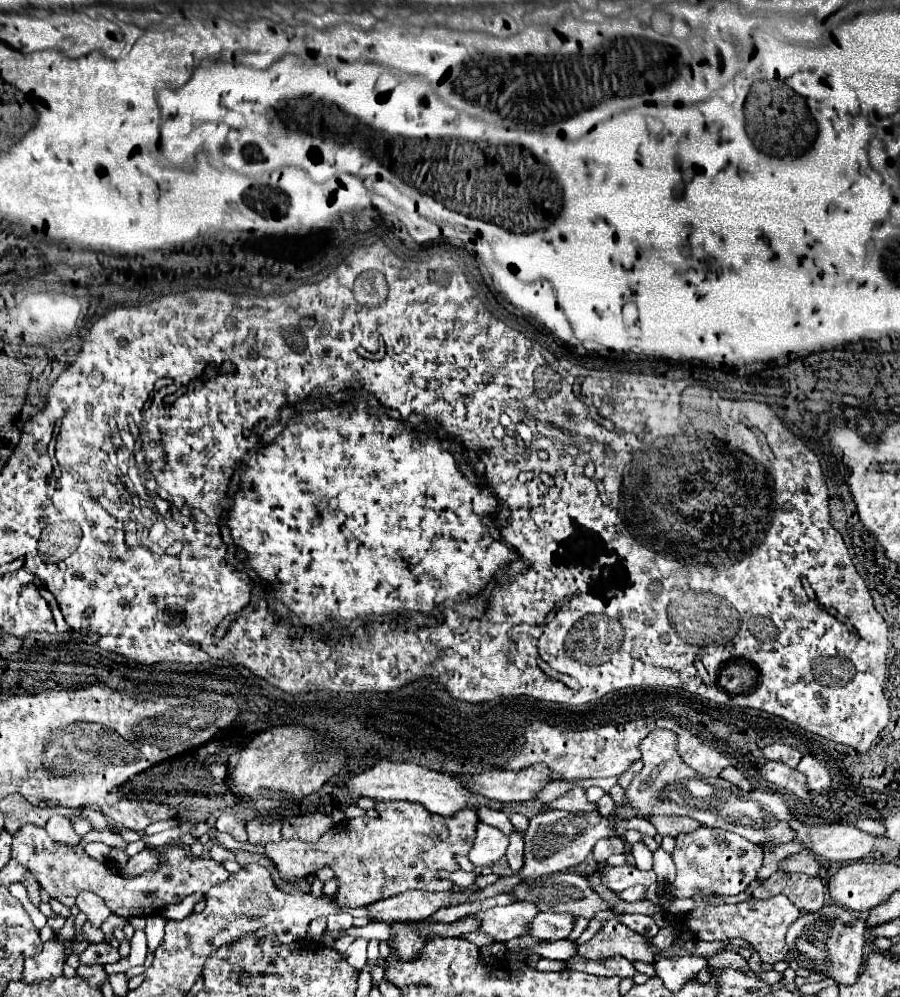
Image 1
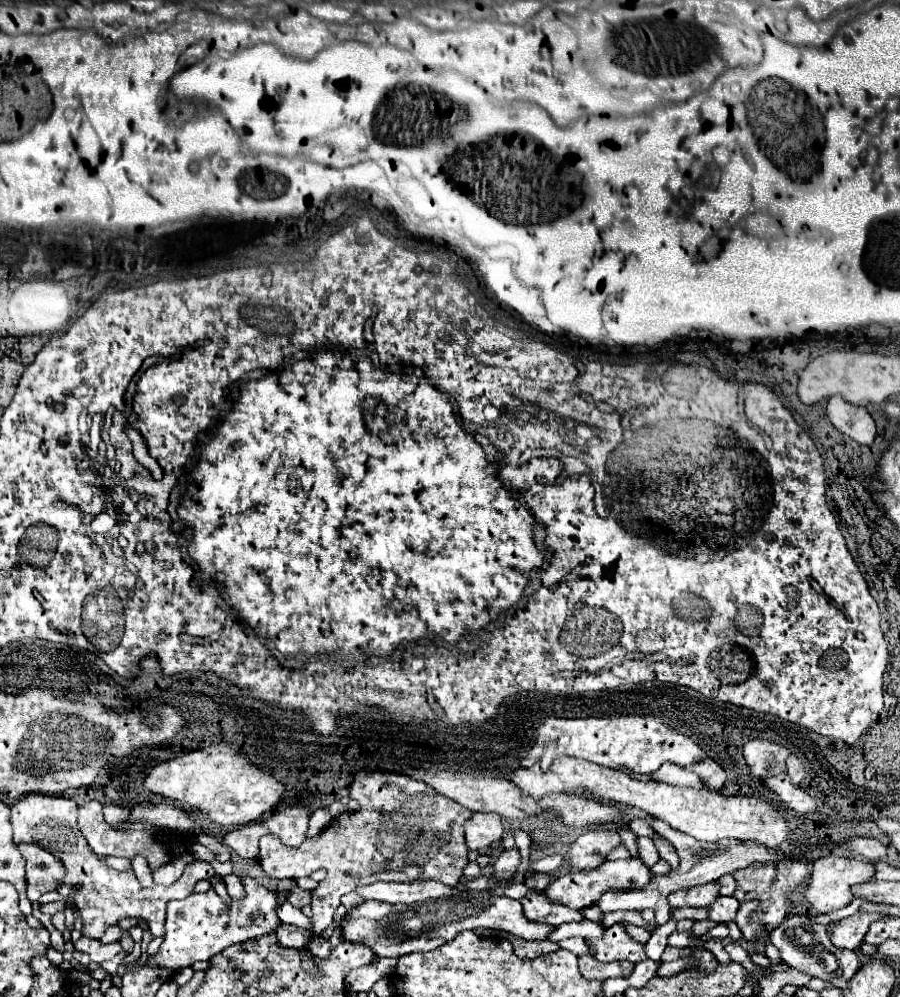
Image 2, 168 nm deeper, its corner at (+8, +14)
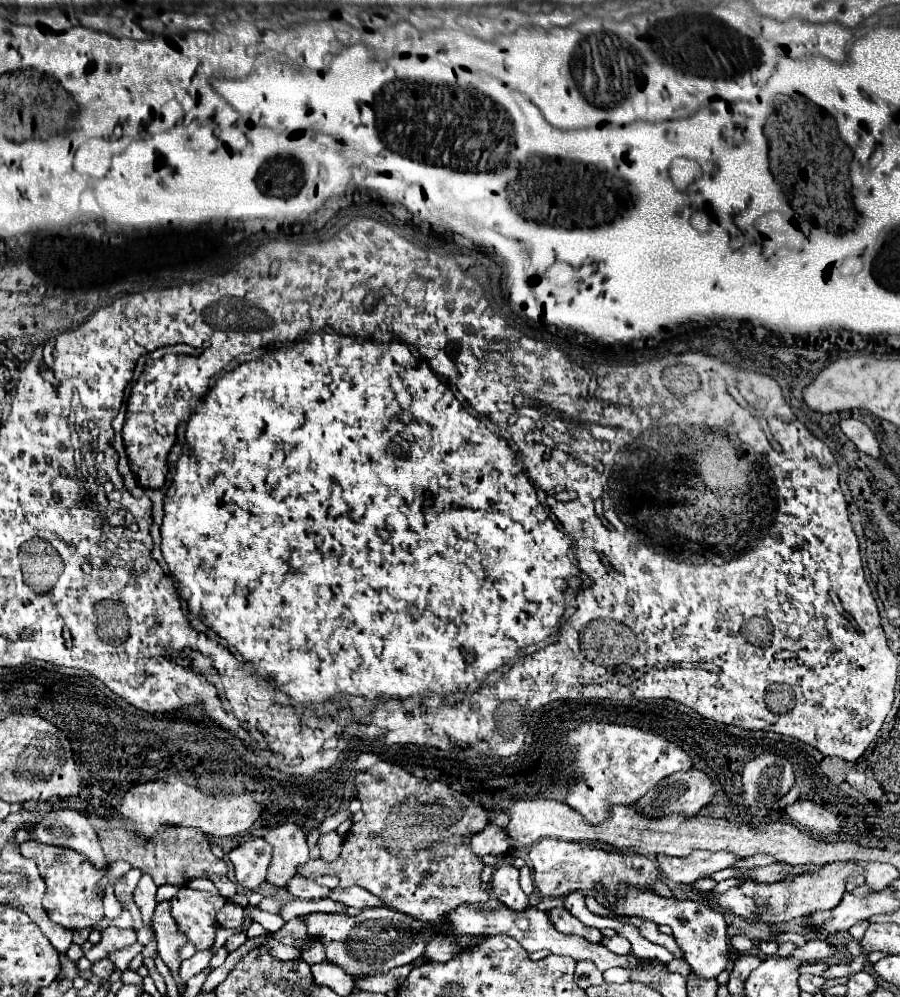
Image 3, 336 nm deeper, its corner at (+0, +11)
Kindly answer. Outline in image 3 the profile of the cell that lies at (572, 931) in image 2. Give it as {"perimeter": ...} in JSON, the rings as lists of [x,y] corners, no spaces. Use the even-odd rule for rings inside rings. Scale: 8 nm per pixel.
{"perimeter":[[[618,934],[612,936],[612,938],[602,938],[602,944],[606,948],[610,948],[612,952],[616,952],[616,954],[630,954],[632,952],[630,942],[624,936],[618,936]]]}

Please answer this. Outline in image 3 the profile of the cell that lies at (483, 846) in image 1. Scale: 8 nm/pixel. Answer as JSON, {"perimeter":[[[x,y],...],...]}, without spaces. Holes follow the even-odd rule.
{"perimeter":[[[488,824],[482,832],[474,834],[470,840],[470,846],[474,850],[474,854],[478,856],[486,856],[486,854],[506,854],[510,848],[510,840],[508,834],[496,826],[496,824]]]}

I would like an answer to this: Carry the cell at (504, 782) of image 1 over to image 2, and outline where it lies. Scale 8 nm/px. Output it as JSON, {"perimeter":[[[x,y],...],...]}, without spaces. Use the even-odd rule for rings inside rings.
{"perimeter":[[[558,757],[552,761],[548,771],[540,769],[540,763],[532,767],[518,767],[508,773],[510,781],[520,787],[524,795],[532,795],[534,799],[544,797],[546,793],[562,793],[574,787],[586,787],[592,795],[614,799],[618,803],[634,805],[662,821],[670,827],[698,839],[698,841],[720,841],[720,839],[752,839],[766,847],[780,847],[780,843],[788,841],[792,835],[790,821],[786,821],[780,811],[758,797],[724,797],[710,789],[688,789],[688,787],[672,787],[654,781],[636,781],[628,775],[572,757]]]}

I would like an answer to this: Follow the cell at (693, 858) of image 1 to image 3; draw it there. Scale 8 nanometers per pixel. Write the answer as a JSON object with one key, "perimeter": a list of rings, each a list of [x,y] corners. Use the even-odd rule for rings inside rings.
{"perimeter":[[[628,892],[628,896],[616,900],[614,910],[618,914],[638,914],[644,916],[656,924],[668,924],[672,928],[674,940],[684,952],[684,960],[692,966],[694,976],[698,978],[718,978],[718,974],[724,970],[728,942],[726,942],[726,922],[724,916],[710,910],[706,904],[690,902],[690,900],[668,900],[662,896],[652,896],[650,892]]]}

